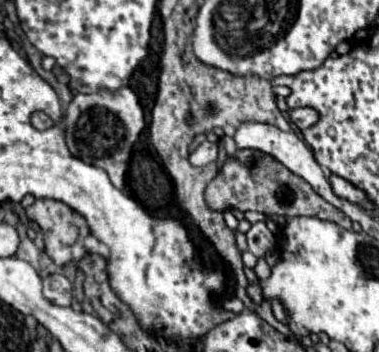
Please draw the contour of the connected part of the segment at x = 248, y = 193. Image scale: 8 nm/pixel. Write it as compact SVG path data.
M236 151L234 157L228 157L222 171L206 189L208 207L216 207L216 211L226 211L226 207L236 207L240 211L258 211L264 215L278 217L318 217L324 221L332 221L342 229L352 229L352 221L336 211L330 203L324 203L320 195L304 183L304 179L292 175L284 165L276 163L270 155L260 151Z

